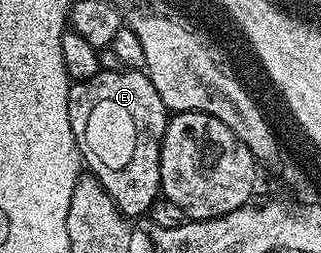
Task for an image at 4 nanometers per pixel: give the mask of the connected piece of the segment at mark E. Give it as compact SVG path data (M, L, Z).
M124 68L122 71L101 71L88 81L74 82L69 88L69 123L73 127L80 154L85 158L90 176L96 177L105 191L117 203L124 217L134 219L150 214L151 206L161 197L159 160L163 136L167 130L169 111L157 95L157 87L147 78L146 72Z

